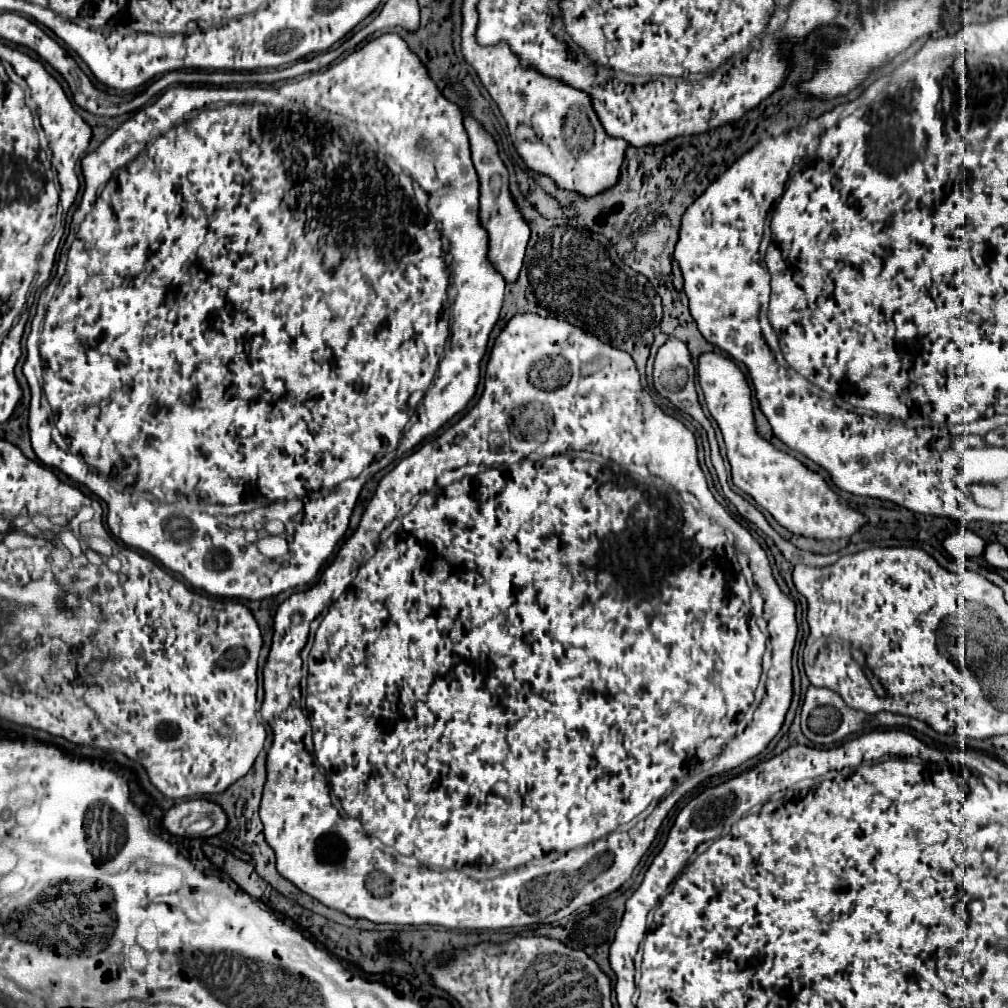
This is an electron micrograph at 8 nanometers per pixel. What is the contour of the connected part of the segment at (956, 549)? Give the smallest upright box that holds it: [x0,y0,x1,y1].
[942,529,986,559]

